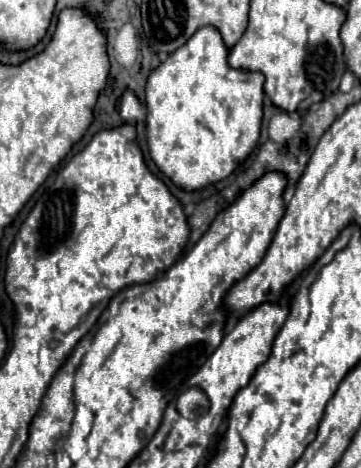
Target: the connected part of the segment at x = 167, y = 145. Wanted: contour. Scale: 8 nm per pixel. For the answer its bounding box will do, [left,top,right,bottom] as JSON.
[147,27,265,191]

